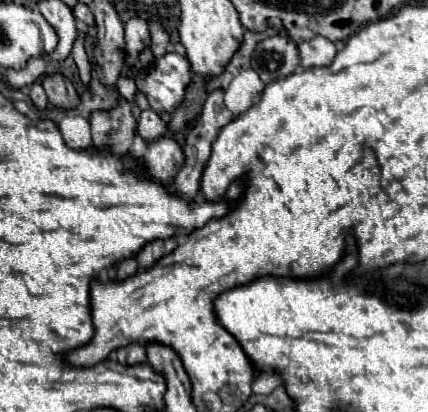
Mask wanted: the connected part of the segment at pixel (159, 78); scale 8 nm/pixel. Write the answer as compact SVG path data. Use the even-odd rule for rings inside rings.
M177 53L155 59L137 75L137 87L147 95L151 109L165 113L173 113L183 103L189 83L191 63Z

